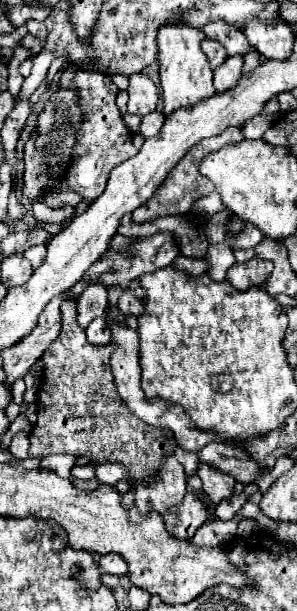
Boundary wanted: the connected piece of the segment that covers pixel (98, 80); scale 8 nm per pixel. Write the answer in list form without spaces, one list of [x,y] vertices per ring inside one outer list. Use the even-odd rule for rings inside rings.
[[[68,66],[60,76],[58,88],[76,90],[78,106],[82,106],[82,122],[76,130],[76,146],[72,148],[72,158],[66,164],[64,178],[68,182],[68,188],[78,192],[84,200],[92,202],[104,192],[112,168],[116,168],[120,162],[128,160],[138,152],[132,144],[134,134],[122,122],[122,116],[116,106],[118,88],[106,74],[84,72],[76,66]]]

